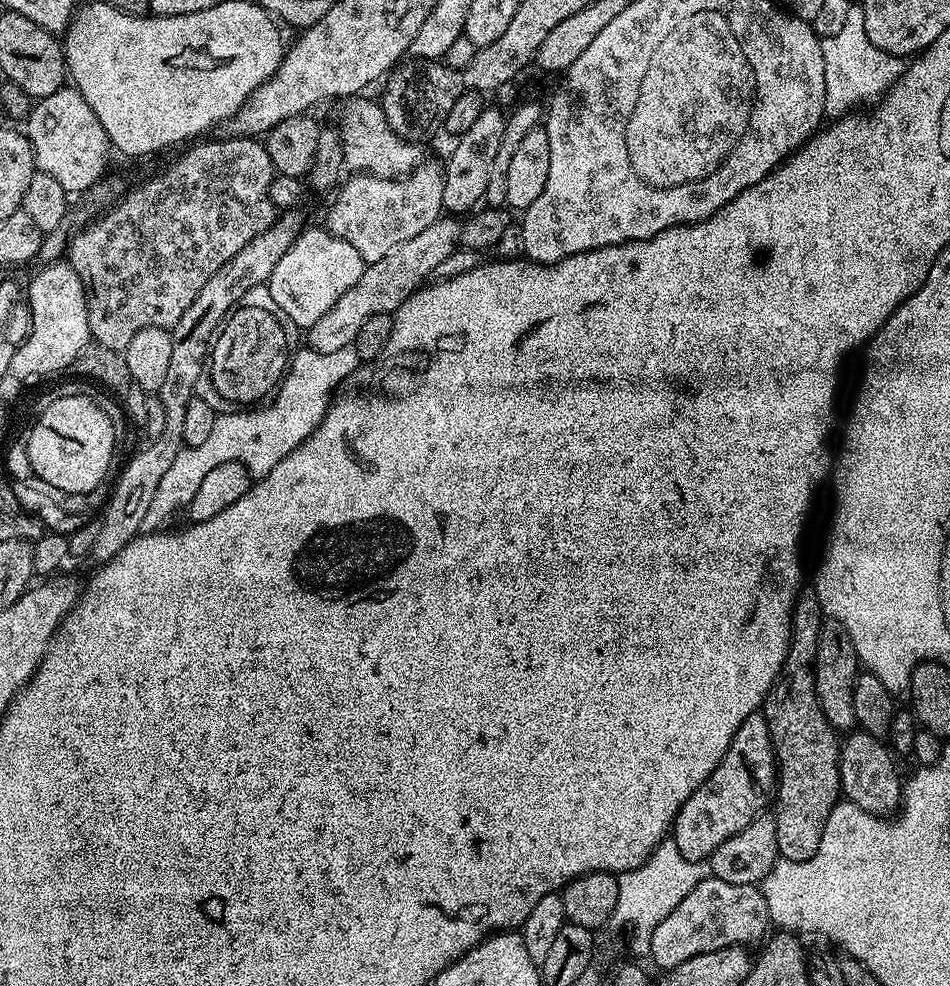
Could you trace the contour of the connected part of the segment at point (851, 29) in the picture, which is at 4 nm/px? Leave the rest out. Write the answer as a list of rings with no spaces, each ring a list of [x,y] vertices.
[[[859,15],[846,18],[846,26],[841,26],[838,34],[821,39],[820,45],[828,87],[826,108],[829,113],[835,112],[832,113],[835,117],[859,109],[856,108],[860,104],[859,100],[879,101],[904,73],[901,57],[887,56],[886,50],[878,50],[874,42],[866,38],[866,30]]]

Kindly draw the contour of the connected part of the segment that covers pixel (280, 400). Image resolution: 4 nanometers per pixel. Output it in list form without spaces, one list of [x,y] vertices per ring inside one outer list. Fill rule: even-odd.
[[[304,346],[293,360],[291,357],[283,381],[271,403],[255,410],[224,412],[217,415],[214,431],[211,432],[210,438],[206,438],[206,442],[202,442],[197,448],[181,448],[178,458],[174,458],[174,466],[166,470],[158,490],[154,490],[150,510],[146,510],[143,531],[150,533],[163,529],[172,512],[178,511],[180,507],[181,511],[190,504],[203,478],[219,464],[244,464],[256,478],[270,474],[274,466],[282,462],[282,458],[289,456],[299,444],[310,438],[310,434],[314,434],[314,430],[322,423],[324,415],[332,405],[338,389],[357,367],[355,347],[349,346],[342,350],[334,350],[330,354],[322,354],[310,346]]]

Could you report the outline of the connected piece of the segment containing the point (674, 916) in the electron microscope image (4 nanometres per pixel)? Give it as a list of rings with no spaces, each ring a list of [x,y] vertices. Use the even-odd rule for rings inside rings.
[[[709,878],[698,883],[652,932],[650,960],[661,970],[667,970],[700,952],[752,946],[755,940],[765,939],[767,928],[770,928],[770,921],[766,898],[757,885],[731,884]]]

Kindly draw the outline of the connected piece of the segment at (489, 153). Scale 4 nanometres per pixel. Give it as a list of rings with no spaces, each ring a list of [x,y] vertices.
[[[492,106],[485,107],[471,128],[458,136],[456,149],[452,152],[444,168],[442,202],[444,212],[448,214],[468,214],[481,203],[480,199],[488,192],[488,183],[492,180],[492,171],[498,167],[498,150],[505,137],[505,113]]]

